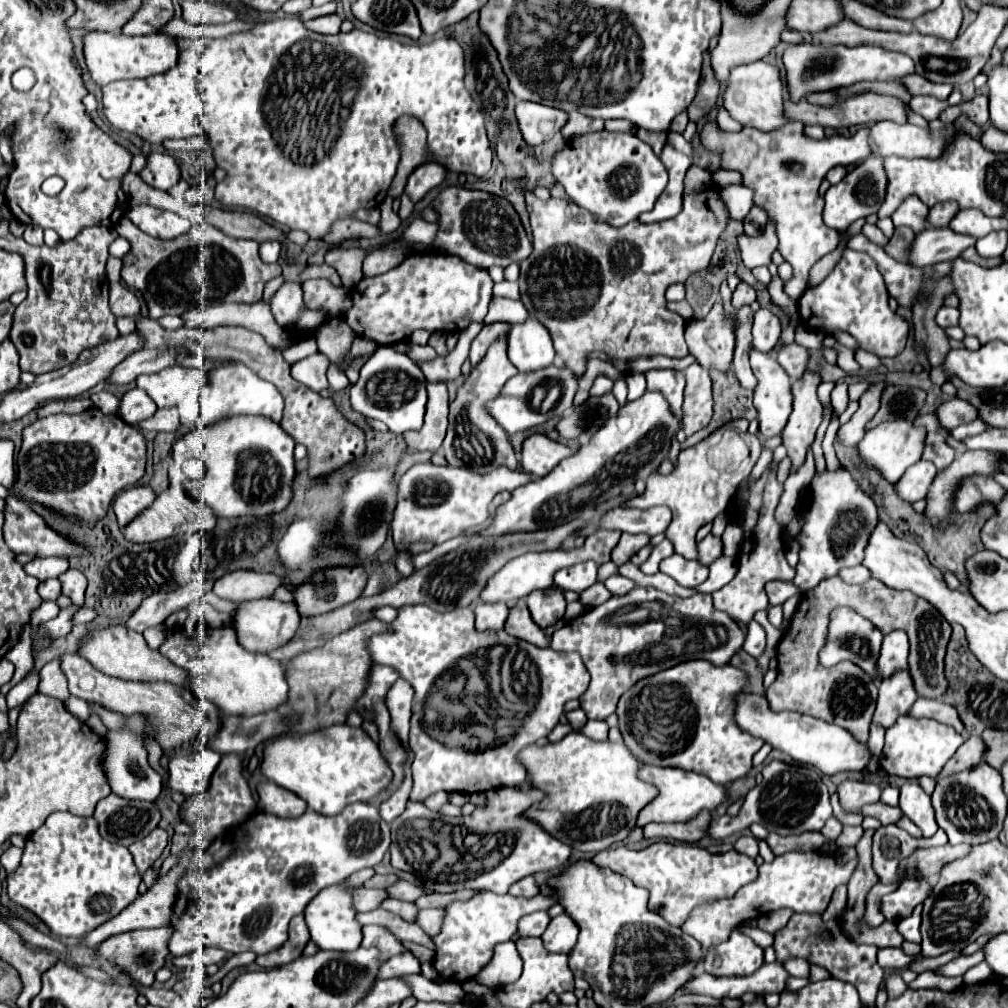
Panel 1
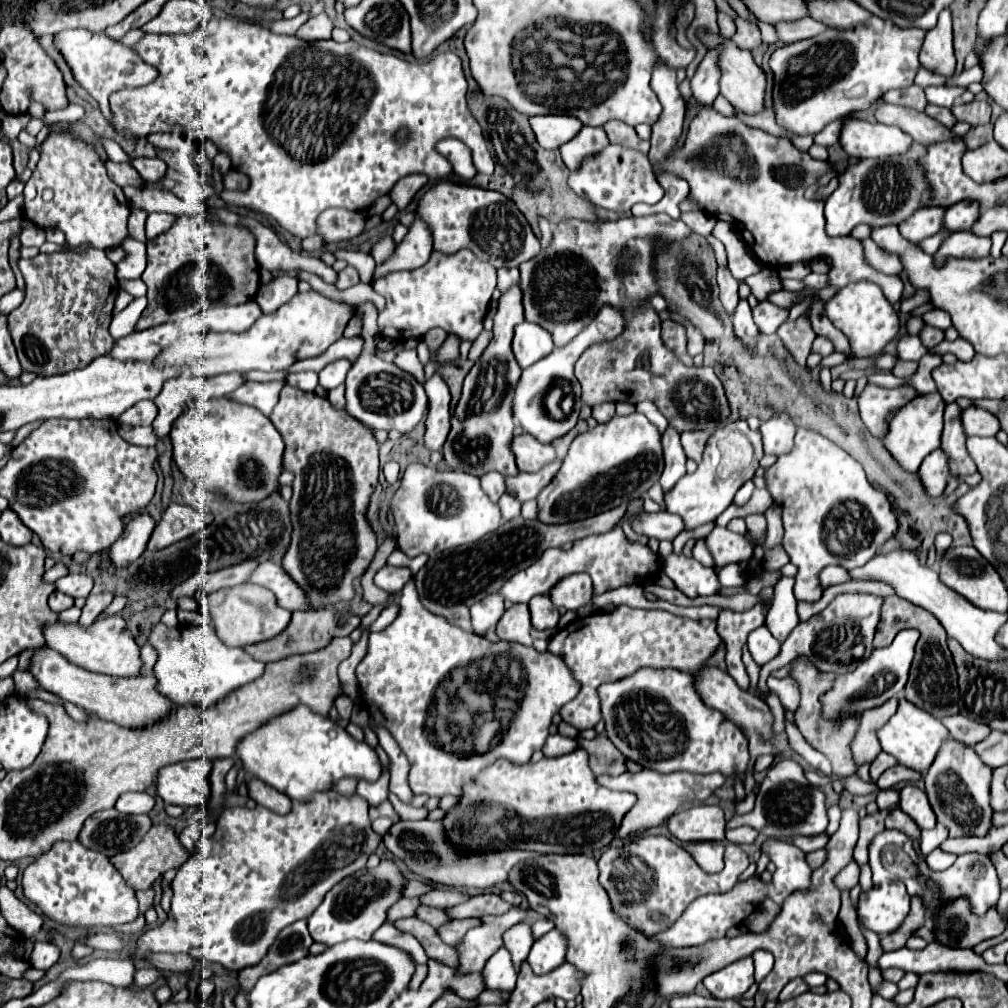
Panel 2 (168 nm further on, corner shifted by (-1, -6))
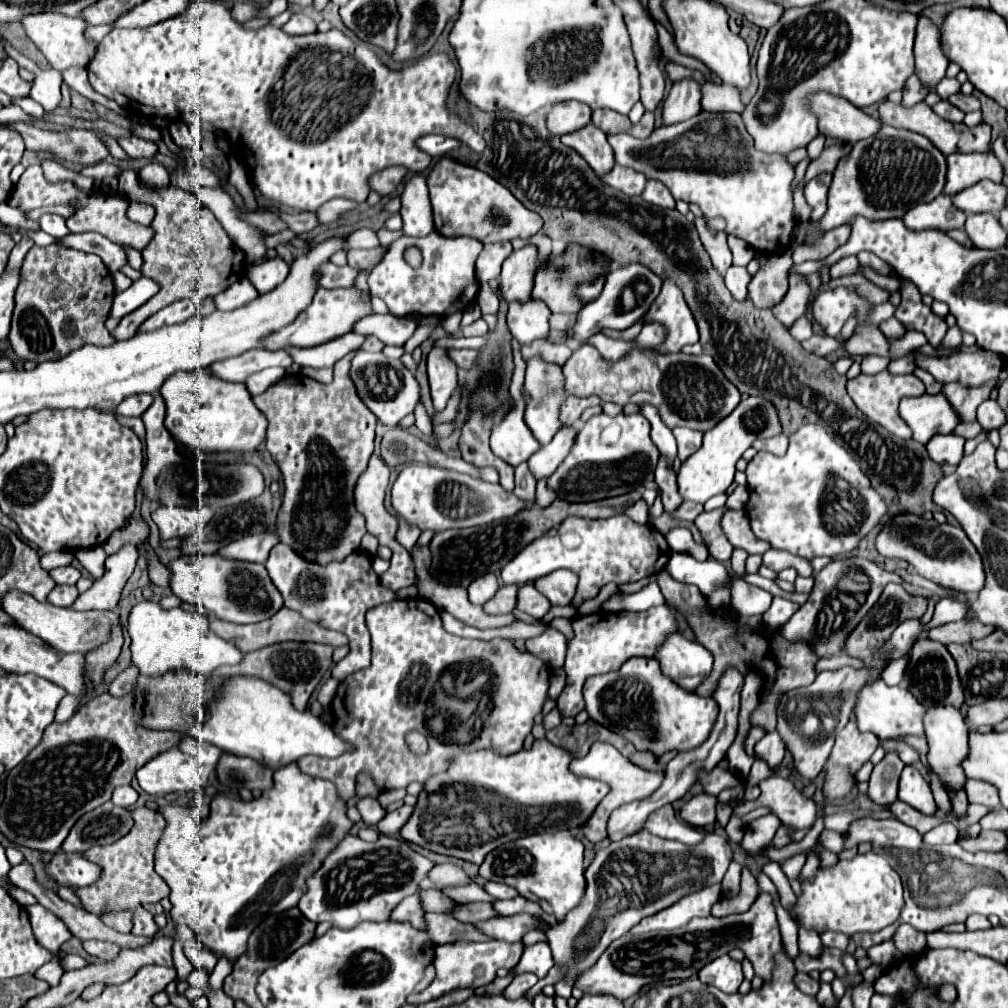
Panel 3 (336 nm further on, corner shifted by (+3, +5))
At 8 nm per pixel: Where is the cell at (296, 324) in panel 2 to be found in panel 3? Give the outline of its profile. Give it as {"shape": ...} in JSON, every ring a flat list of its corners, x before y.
{"shape":[[318,287,308,309,304,309,290,325,266,335,260,341,260,347,266,351,280,351,284,347,302,347,302,349,316,347,316,345,322,345,322,343,334,339,334,337,348,333,358,319,362,319,370,313,372,313,370,297,360,297,358,289,354,289,354,287,348,287,348,289,322,289,322,287]]}

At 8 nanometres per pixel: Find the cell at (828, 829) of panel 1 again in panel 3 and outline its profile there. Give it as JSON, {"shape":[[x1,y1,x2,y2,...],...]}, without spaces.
{"shape":[[780,825,778,827,778,831,776,831,776,837,774,837,774,847,784,847,784,845,788,845,788,843,792,843,792,831,788,829,788,827,784,827,784,825]]}

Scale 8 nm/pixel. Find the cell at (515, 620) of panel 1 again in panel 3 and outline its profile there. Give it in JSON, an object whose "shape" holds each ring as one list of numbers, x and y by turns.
{"shape":[[504,585,498,589,498,593,484,605,486,613,490,615,502,615,502,613,512,613,516,609,516,599,518,599,518,587,516,585]]}

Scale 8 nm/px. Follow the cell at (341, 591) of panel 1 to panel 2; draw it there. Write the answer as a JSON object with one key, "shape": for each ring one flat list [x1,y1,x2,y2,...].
{"shape":[[288,384,282,388,280,400,270,414,270,420,282,434,282,440,286,444,282,468,294,474,294,494,290,500,292,538,286,554,282,556,282,568,306,590,314,606,350,600,350,596,354,594,352,580,364,574,378,548,376,532,366,518,366,510,378,484,380,472,378,442,374,438,374,432,372,428,350,416,346,410,336,410,328,402,328,398,322,398,314,392,302,392]]}

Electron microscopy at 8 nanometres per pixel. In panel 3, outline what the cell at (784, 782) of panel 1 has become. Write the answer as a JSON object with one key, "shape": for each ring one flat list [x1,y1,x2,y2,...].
{"shape":[[770,777,760,783,760,797,750,809,768,807,784,825,794,829,810,829,816,821,816,803,802,795,792,779]]}

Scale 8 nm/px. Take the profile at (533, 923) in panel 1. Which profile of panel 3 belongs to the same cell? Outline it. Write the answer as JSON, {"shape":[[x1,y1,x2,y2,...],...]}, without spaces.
{"shape":[[492,939,486,943,470,943,470,941,456,941,456,943,448,943,448,945,438,945,434,949,434,967,436,967,436,977,434,981,420,993,410,993,410,997,406,997,408,1003,412,1005,420,1005,420,1003,428,1003,436,997,442,997,454,989,476,989,482,985,488,985,494,977,496,971,500,967,504,969,512,969,522,955,524,943,516,941,502,941,502,939]]}

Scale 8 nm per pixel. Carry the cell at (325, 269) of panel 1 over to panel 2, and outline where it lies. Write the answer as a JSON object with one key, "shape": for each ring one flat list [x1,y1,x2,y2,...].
{"shape":[[348,266,348,268,344,268,340,274,338,274,338,288,340,290,344,290,344,288,350,288,350,286,356,286,360,282,360,276,358,276,358,270,356,268,352,268,352,266]]}

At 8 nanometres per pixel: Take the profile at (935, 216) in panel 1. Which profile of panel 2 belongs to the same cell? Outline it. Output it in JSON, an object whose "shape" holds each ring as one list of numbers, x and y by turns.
{"shape":[[962,200,946,210,944,216,944,228,950,232,954,230,970,230,972,224,978,220,982,206,976,200]]}

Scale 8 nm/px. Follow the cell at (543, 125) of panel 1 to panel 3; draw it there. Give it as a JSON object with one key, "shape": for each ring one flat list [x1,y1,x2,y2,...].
{"shape":[[578,101,556,103,546,111,546,127,550,135,566,135,590,123,590,107]]}

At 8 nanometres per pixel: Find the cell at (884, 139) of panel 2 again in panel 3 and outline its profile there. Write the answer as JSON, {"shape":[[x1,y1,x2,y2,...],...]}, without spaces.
{"shape":[[816,93,812,97,812,109,818,115,820,133,850,145,874,137,874,133,882,129,880,119,874,119,862,109,850,105,850,101,830,93]]}

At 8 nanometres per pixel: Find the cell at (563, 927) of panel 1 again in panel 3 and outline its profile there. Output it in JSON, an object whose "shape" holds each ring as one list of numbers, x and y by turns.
{"shape":[[538,941,534,945,526,945,520,963,514,967,514,975,522,975,522,973,534,973,540,979,548,975,548,971,554,965,554,957,550,953,550,947,546,941]]}

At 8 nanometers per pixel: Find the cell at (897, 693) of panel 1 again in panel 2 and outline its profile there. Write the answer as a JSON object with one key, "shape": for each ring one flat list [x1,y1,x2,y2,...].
{"shape":[[888,700,886,704,878,706,878,708,872,708,868,712,864,712,858,720,858,730,856,730,856,736,854,740,850,742,850,750,852,750,852,756,854,756,854,762,856,766,862,766,862,764,870,764,878,754,880,754,880,744,878,744,878,738,876,738,876,730,886,724,886,720,896,712,896,706,898,702,896,700]]}

